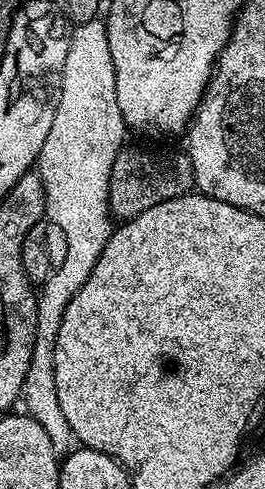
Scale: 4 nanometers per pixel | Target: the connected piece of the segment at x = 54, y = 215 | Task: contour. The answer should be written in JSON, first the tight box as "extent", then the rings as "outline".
{"extent":[22,18,126,454],"outline":[[[100,18],[77,24],[68,37],[62,90],[54,123],[50,126],[50,134],[46,134],[46,142],[42,142],[38,161],[38,171],[44,183],[44,211],[54,228],[56,223],[57,230],[64,235],[64,261],[55,265],[50,278],[38,288],[36,337],[22,393],[22,404],[28,407],[25,408],[27,415],[32,416],[46,434],[50,434],[50,442],[54,442],[60,454],[69,451],[68,443],[73,443],[74,437],[54,390],[54,346],[58,342],[58,330],[62,326],[66,306],[70,306],[74,294],[86,286],[86,278],[90,278],[94,262],[98,262],[114,231],[108,191],[116,156],[126,144],[124,132],[126,125],[122,110],[118,110],[108,25]]]}

